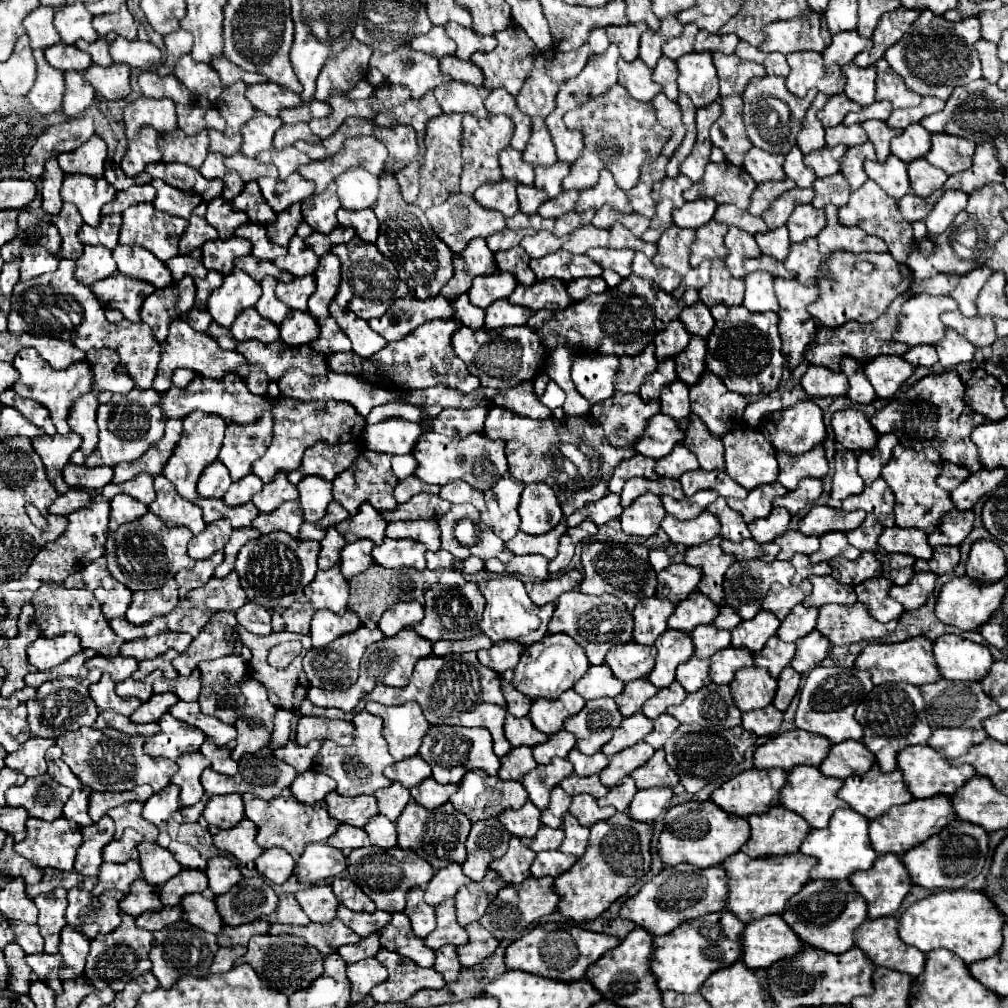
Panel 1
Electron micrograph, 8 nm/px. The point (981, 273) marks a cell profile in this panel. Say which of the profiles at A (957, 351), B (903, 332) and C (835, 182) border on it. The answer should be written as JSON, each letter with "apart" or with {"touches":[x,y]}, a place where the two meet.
{"A":"apart","B":{"touches":[954,300]},"C":"apart"}

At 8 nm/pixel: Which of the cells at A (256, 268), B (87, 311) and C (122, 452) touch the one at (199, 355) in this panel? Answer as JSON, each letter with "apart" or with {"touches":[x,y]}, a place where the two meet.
{"A":"apart","B":{"touches":[156,367]},"C":{"touches":[156,390]}}

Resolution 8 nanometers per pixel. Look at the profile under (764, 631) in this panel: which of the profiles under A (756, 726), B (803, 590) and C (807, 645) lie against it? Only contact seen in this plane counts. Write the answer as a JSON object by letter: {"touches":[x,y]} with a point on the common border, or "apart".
{"A":"apart","B":{"touches":[773,613]},"C":"apart"}

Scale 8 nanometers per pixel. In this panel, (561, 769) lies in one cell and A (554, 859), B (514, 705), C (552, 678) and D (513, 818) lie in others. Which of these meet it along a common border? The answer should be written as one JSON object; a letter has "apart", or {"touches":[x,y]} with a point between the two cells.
{"A":"apart","B":"apart","C":"apart","D":{"touches":[534,805]}}

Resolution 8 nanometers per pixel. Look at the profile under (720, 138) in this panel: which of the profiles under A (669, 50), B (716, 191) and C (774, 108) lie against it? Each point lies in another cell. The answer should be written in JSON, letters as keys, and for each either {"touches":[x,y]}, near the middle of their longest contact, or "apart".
{"A":"apart","B":{"touches":[733,164]},"C":{"touches":[744,123]}}

